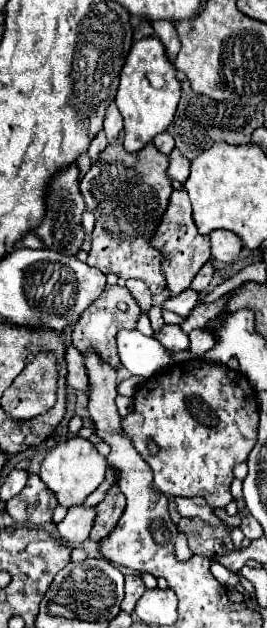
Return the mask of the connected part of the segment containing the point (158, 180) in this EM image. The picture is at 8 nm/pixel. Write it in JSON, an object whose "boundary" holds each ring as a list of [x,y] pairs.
{"boundary":[[[123,132],[109,144],[91,164],[89,172],[81,180],[81,194],[87,210],[95,216],[95,230],[91,232],[91,252],[87,264],[99,268],[103,274],[117,274],[123,280],[139,278],[153,294],[165,290],[165,278],[161,274],[161,254],[149,246],[153,230],[165,212],[169,196],[173,192],[171,182],[165,182],[169,158],[161,154],[153,142],[139,152],[127,152],[123,148]]]}

